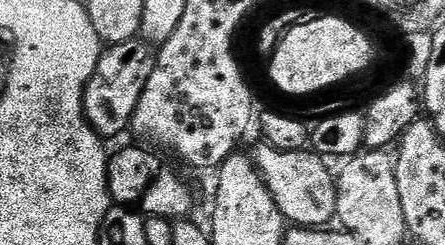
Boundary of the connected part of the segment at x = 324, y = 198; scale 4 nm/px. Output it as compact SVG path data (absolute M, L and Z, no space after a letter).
M259 143L259 148L252 152L252 159L258 165L258 172L262 175L262 181L268 186L272 198L277 202L278 209L283 217L294 226L326 226L329 220L335 219L337 210L337 186L335 184L335 173L331 170L325 159L313 150L301 152L285 152L274 148L270 144Z

